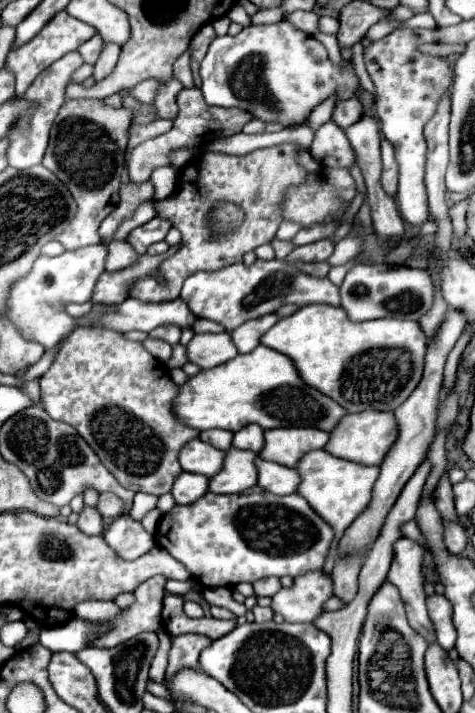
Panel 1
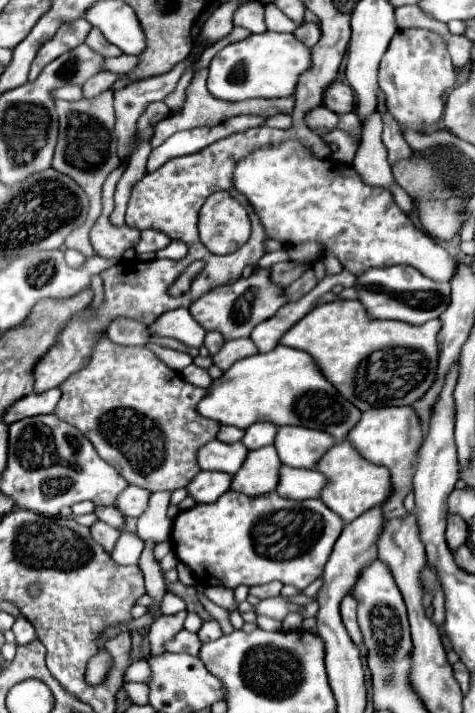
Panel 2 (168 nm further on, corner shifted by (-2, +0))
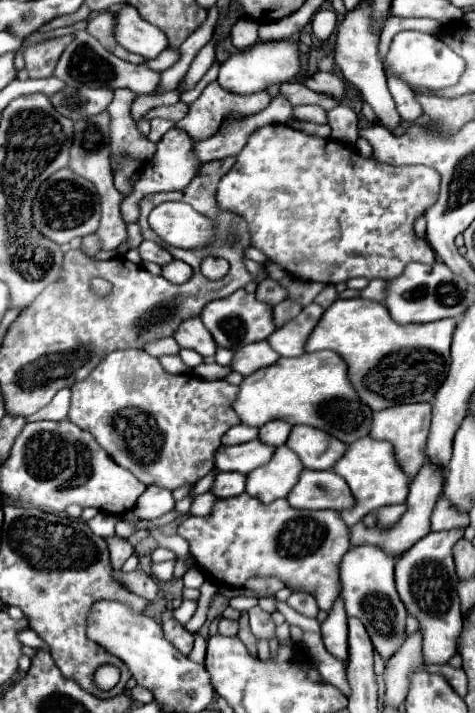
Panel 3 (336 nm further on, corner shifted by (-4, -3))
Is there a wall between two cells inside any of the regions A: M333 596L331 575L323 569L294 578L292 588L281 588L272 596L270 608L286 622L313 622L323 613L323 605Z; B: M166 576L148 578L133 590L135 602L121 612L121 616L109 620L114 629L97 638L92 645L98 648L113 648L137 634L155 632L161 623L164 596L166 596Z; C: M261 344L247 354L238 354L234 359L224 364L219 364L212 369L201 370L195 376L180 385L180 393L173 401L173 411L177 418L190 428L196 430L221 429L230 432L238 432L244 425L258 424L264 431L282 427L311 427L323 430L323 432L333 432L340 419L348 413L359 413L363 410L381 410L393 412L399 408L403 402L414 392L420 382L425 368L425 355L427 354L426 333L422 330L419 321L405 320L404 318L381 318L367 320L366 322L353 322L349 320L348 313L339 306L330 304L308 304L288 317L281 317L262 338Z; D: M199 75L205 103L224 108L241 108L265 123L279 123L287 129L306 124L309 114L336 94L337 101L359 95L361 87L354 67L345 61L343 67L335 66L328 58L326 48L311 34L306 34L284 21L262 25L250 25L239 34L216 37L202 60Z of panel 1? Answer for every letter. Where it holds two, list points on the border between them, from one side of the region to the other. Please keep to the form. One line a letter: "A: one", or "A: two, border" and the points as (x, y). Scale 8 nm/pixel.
A: one
B: one
C: two, border (261, 342), (286, 355), (305, 383), (331, 397), (348, 412)
D: one

